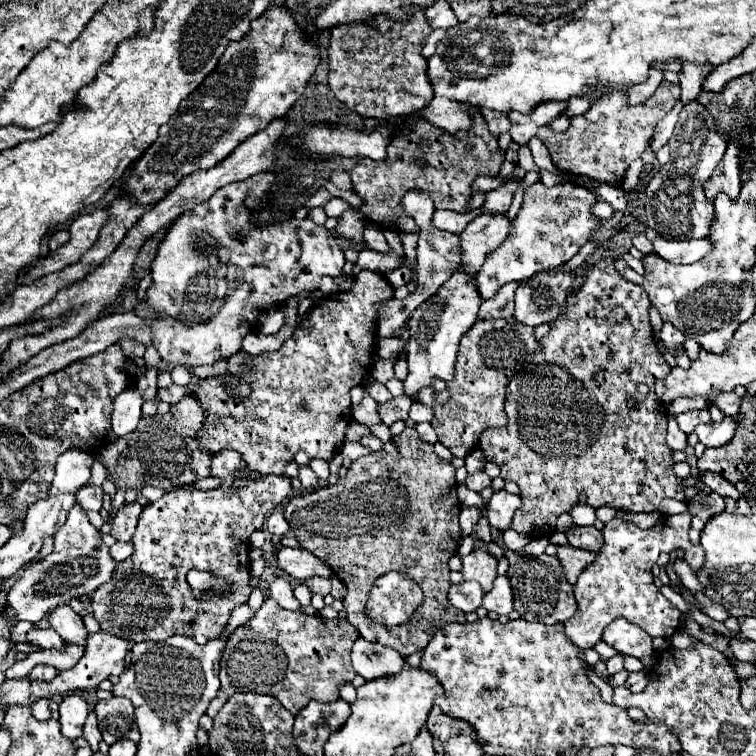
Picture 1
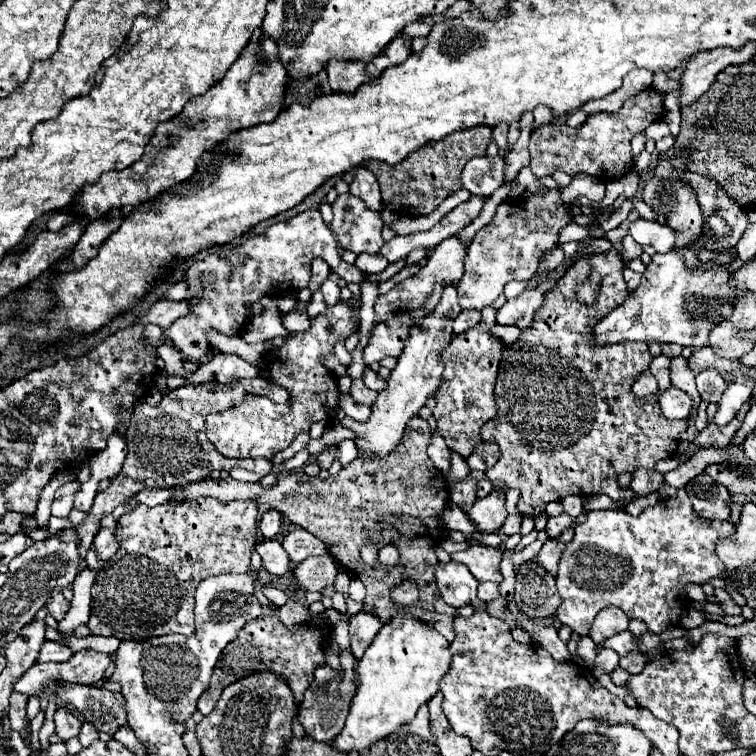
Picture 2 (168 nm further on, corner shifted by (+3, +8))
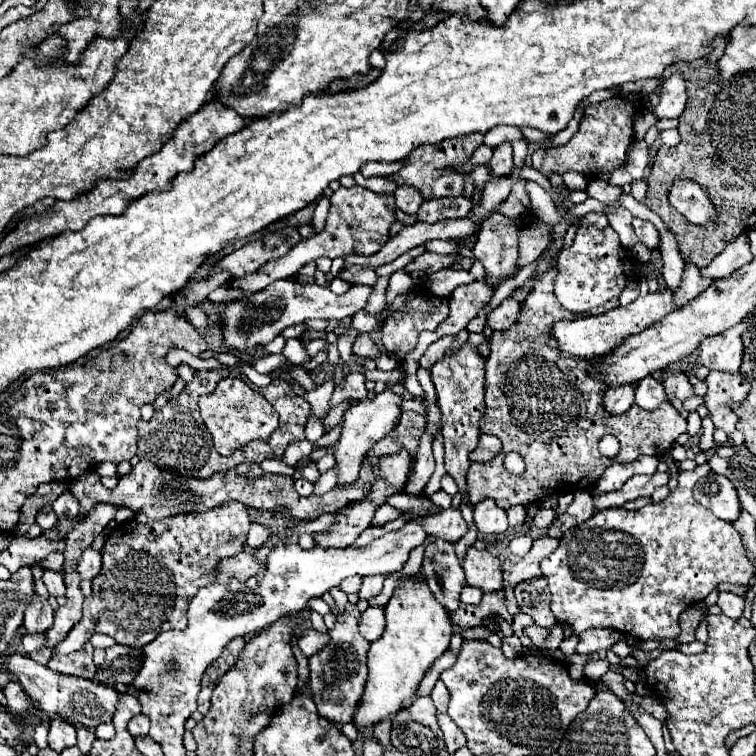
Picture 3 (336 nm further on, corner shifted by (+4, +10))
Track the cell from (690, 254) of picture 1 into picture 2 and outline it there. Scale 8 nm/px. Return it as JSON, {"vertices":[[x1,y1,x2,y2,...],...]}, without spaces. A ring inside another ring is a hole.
{"vertices":[[635,220,629,228,629,234,639,244,649,244,655,248,655,252,669,252,675,248,677,232,669,226,663,226,659,222,647,222,647,220]]}

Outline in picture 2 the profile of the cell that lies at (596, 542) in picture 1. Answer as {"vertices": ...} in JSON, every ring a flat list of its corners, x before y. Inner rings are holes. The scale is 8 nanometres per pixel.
{"vertices":[[559,514,555,518,549,518,547,520,547,532,551,538,559,538,569,526,575,526,575,520,569,516,569,514]]}

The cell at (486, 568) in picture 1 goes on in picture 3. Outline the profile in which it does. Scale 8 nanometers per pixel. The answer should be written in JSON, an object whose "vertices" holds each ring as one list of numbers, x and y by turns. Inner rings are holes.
{"vertices":[[470,548,466,558,464,558,464,562,462,562,462,568,464,568,466,578,470,582,482,580,486,576,486,592,484,594,496,592,498,586,502,586,502,564,488,550]]}

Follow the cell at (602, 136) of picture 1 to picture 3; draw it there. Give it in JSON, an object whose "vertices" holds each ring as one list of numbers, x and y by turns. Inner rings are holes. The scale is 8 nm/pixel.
{"vertices":[[614,96,604,102,588,106,584,110,580,128,572,136,572,140,560,148,540,146,538,150,534,150,532,168,542,172,546,178,550,178,552,174,566,174,570,170,580,172,590,178,598,174,600,170,612,172,616,168,622,168,626,162,628,146,634,140,634,116,636,114,638,114,638,102,622,98,622,96]]}

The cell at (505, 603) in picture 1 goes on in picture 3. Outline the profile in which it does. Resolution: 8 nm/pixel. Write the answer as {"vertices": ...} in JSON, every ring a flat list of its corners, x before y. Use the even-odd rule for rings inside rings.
{"vertices":[[464,586,462,594,460,594,460,600,464,604,470,604,470,606,478,606,480,600,482,600,482,590,474,588,474,586]]}

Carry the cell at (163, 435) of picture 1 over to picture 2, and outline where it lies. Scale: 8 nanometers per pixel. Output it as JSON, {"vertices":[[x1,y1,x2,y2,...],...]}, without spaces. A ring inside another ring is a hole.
{"vertices":[[261,376,251,378,251,380,235,380,231,386,219,386,219,384,203,384,203,386,181,386,177,390,171,390,169,394,163,396,163,400,157,406,151,406,147,402,135,404,131,424,127,428,127,446,129,454,123,462,121,472,111,478,109,486,103,490,103,494,95,496,93,508,89,510,89,518,77,526,79,538,81,538,81,552,83,552,83,564,85,564,85,552,93,544,93,538,99,530,99,520,103,514,113,512,115,506,123,504,125,498,145,490,145,488,159,488,159,486,175,486,175,484,187,484,195,480,207,478,213,470,231,470,231,468,245,468,251,470,259,476,269,474,269,460,265,458,245,458,245,460,235,460,223,456,215,444,205,434,205,416,211,412,221,412,229,410,231,406,239,404,245,396,257,394,257,396,267,396,273,402,287,402,287,392,279,386,273,384]]}

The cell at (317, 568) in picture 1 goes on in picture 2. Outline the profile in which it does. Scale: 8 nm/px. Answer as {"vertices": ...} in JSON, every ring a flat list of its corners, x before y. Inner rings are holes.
{"vertices":[[265,540,261,544,257,544,257,552,261,554,263,558,263,568,271,574,277,574,277,576,285,576,289,574,289,556,287,552,283,550,281,542,277,540]]}

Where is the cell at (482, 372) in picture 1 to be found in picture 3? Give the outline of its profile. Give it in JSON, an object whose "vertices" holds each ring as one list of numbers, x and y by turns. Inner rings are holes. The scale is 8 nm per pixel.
{"vertices":[[464,344,460,352,450,358,442,358,432,366,432,382,438,392,438,406,442,410,442,434,446,440,446,472,458,484,458,492,462,494,462,502,470,504,466,494,466,472,470,468,468,454,478,446,480,434,480,418,482,410,482,390,484,390,484,358,470,344]]}

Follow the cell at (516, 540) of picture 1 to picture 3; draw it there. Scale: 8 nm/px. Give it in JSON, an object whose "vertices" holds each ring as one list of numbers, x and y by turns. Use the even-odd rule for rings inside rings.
{"vertices":[[512,506,512,508,508,508,506,512,508,512,508,522,510,522,510,526,524,524,524,518,526,518,526,508,524,508,524,506]]}

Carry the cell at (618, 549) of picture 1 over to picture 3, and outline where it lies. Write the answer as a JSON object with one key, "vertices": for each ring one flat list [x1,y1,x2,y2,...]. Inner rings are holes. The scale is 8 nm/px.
{"vertices":[[708,462,696,466,692,472,680,472,678,486,670,496,658,504,648,504,636,512,626,508,606,508,586,522,570,528,560,538,560,546,540,562,542,576,548,580,552,592,552,612,558,622,568,622,574,634,588,628,612,628,636,640,664,640,680,634,678,616,694,602,702,602,718,584,734,582,748,584,754,576,754,566,746,558,740,534,730,522,716,518,692,496,692,488,710,472],[598,530,614,530,618,534,616,548,598,548]]}

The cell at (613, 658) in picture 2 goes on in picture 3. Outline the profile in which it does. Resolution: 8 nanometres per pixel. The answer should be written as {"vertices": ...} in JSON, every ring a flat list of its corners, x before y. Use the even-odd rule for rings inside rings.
{"vertices":[[588,660,588,662,584,664,584,676,586,676,588,680,592,680,592,682,600,680,600,676,602,676,604,672,608,672,608,670,610,670,608,660]]}

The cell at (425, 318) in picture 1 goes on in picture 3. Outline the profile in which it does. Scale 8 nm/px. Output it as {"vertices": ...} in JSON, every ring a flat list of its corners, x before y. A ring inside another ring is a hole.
{"vertices":[[398,384,398,386,390,386,388,390,380,392,374,396,374,400,362,400,358,402,356,406,350,406,344,414,344,430,342,430,342,436,340,440,336,442,334,446,334,458,336,458,336,470,338,470,338,486,348,486,352,482,356,482,358,478,358,470,360,470,360,464,366,456,366,452,380,440,384,438,390,430,394,430,396,426,396,420,400,418,400,392,404,392,404,384]]}

